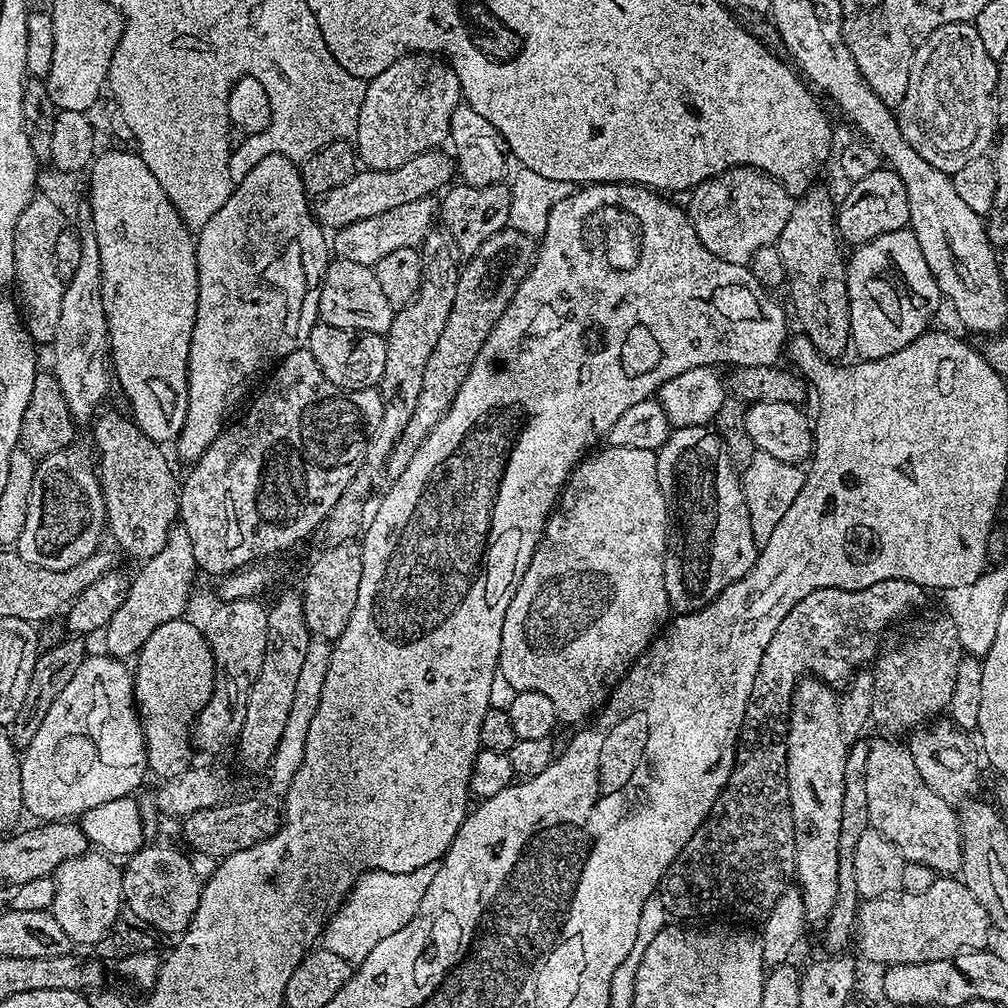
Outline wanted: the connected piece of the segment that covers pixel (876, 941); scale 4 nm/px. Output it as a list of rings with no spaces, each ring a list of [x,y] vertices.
[[[937,878],[921,892],[901,891],[899,894],[873,896],[865,899],[856,909],[855,943],[860,943],[860,952],[876,964],[925,964],[950,960],[960,952],[978,952],[989,947],[988,935],[994,932],[992,919],[986,914],[982,902],[970,894],[970,890],[956,878]]]

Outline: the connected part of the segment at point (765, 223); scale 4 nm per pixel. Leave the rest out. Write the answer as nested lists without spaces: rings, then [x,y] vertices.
[[[733,166],[720,172],[710,180],[703,180],[691,189],[692,201],[686,204],[688,217],[692,220],[698,238],[718,258],[726,262],[747,265],[758,250],[768,245],[775,245],[782,230],[786,230],[786,222],[790,222],[790,214],[794,207],[793,197],[787,188],[774,176],[759,168],[751,166]]]

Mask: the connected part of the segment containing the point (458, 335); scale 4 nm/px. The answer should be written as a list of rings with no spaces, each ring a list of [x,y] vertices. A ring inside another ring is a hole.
[[[509,226],[491,236],[476,255],[461,267],[458,294],[454,294],[450,318],[446,318],[446,327],[442,329],[442,335],[426,361],[426,374],[422,374],[422,394],[418,396],[418,406],[414,406],[414,414],[410,416],[406,430],[388,456],[386,472],[389,477],[400,476],[402,470],[410,466],[410,458],[414,458],[418,446],[422,446],[422,442],[432,432],[432,427],[444,417],[446,410],[452,405],[454,394],[462,386],[478,350],[486,342],[488,331],[495,326],[496,320],[506,310],[508,301],[516,293],[518,272],[516,276],[512,259],[515,256],[531,257],[533,252],[533,237],[516,232]]]

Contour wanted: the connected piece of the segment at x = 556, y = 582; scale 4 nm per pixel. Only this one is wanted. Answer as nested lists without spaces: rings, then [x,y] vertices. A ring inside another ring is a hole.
[[[604,446],[601,452],[595,452],[585,455],[584,459],[572,469],[564,491],[561,492],[560,499],[552,515],[549,516],[547,524],[544,525],[544,534],[540,538],[540,544],[534,550],[530,566],[526,570],[526,574],[506,610],[506,618],[502,622],[499,675],[516,692],[538,690],[539,693],[546,694],[554,702],[557,717],[561,721],[584,719],[587,721],[611,696],[612,689],[620,683],[620,679],[630,670],[630,666],[652,643],[658,630],[663,629],[670,620],[670,605],[666,594],[666,578],[664,577],[664,554],[668,551],[670,539],[670,513],[668,499],[664,496],[664,491],[658,482],[656,452],[650,449],[611,446]]]

